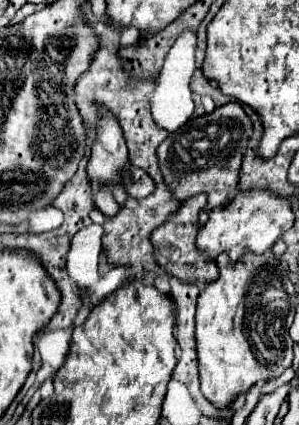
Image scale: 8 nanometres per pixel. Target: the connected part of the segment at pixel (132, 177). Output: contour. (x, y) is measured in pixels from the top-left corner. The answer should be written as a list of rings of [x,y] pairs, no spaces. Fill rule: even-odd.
[[[129,168],[125,172],[125,178],[123,178],[123,184],[125,184],[125,190],[129,192],[131,198],[147,198],[149,194],[155,192],[155,182],[149,178],[149,174],[145,170],[139,170],[139,168]]]

